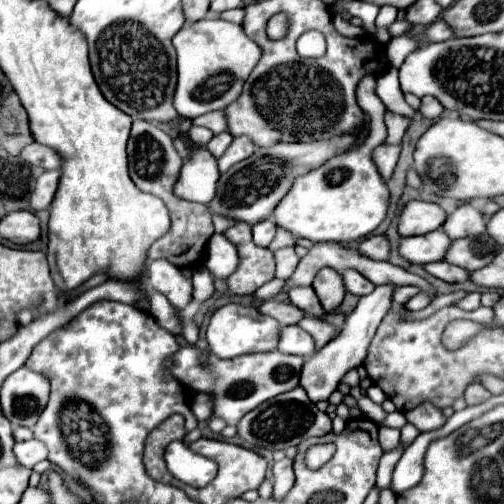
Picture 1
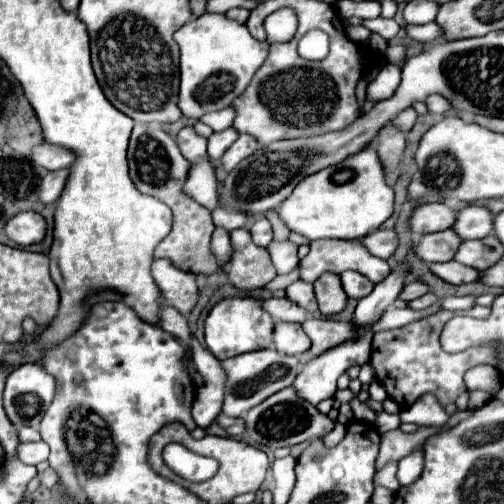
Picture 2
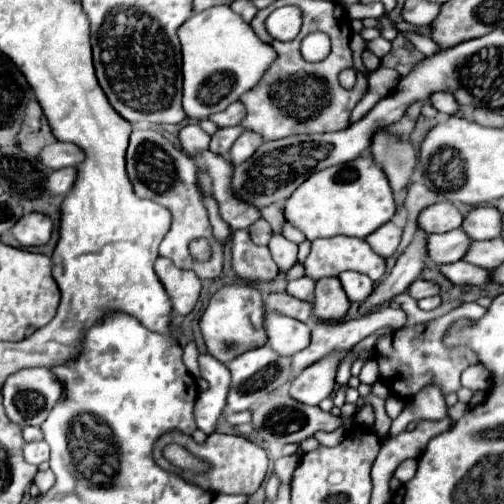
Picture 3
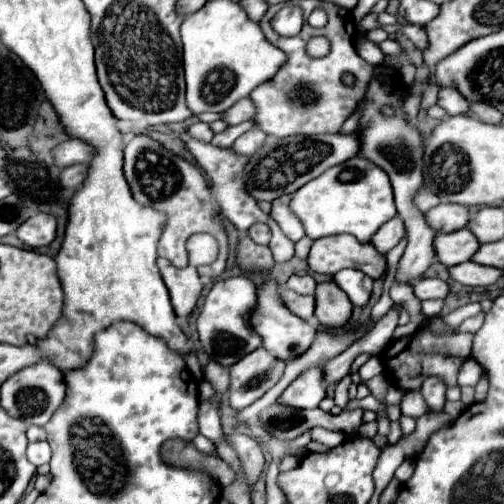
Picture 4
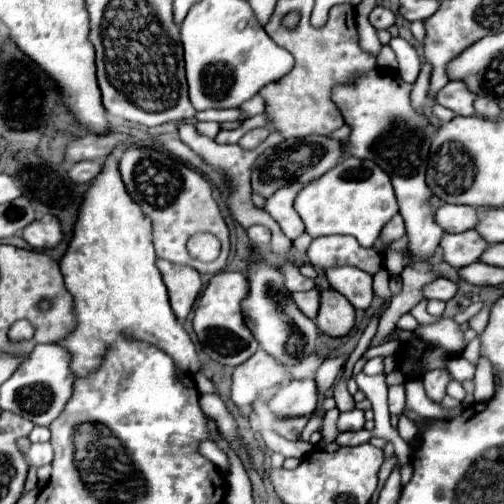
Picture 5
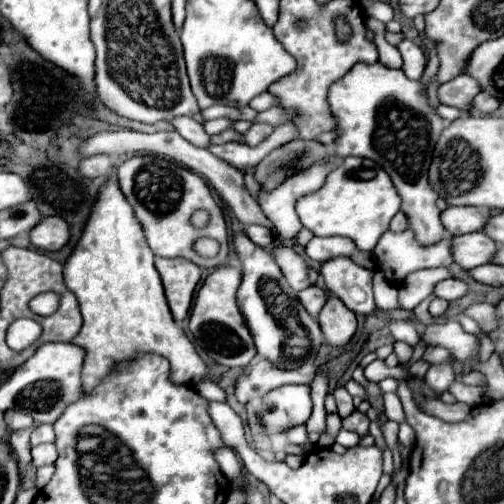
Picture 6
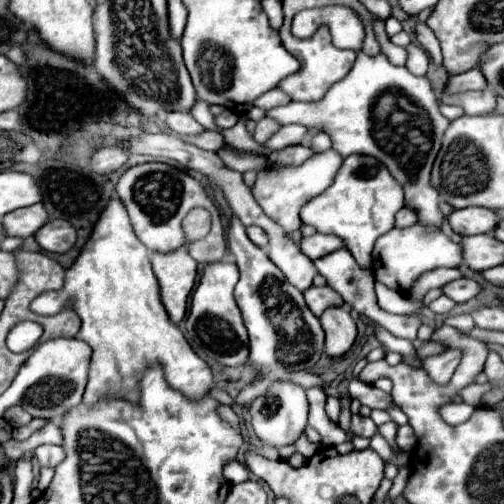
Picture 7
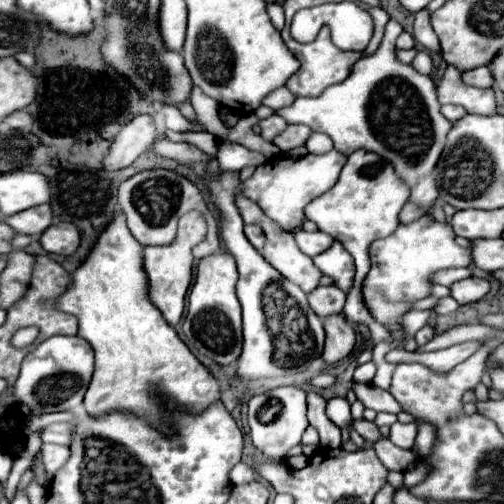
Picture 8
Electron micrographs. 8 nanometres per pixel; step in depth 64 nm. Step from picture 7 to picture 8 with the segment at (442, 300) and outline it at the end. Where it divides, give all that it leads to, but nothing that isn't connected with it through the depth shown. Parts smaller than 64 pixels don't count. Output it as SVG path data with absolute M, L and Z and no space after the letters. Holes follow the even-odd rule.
M448 296L448 298L440 298L440 300L438 300L434 312L436 312L436 314L452 314L452 312L458 310L458 306L460 306L460 304L458 304L452 296Z

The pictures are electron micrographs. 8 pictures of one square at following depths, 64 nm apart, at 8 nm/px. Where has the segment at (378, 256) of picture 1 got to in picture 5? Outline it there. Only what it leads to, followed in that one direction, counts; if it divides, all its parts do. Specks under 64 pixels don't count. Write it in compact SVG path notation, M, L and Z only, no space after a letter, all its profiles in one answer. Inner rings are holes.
M396 214L386 226L384 226L384 230L382 230L382 234L380 234L380 242L384 244L384 242L388 242L388 240L396 240L396 238L400 238L400 236L404 236L404 220L402 220L402 216L400 214Z

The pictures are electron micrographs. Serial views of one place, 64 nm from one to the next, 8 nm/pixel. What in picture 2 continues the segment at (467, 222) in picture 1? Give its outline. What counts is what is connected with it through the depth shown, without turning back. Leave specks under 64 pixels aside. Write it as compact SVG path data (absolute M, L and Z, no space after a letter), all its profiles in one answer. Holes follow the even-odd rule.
M470 204L458 212L458 220L452 228L460 232L462 240L486 238L494 232L494 214L484 206Z

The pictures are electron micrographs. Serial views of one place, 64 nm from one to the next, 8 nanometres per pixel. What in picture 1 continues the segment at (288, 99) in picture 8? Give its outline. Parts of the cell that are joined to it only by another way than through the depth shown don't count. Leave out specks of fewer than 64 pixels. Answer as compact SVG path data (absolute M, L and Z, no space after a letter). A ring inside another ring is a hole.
M220 110L220 112L208 112L208 114L198 116L196 120L192 120L192 124L224 132L226 130L226 114L224 114L224 110Z

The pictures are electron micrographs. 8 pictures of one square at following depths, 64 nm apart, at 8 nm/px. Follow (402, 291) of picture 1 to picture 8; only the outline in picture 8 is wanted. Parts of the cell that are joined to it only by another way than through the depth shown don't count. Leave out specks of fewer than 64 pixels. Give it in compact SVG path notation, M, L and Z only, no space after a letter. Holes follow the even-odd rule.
M472 276L468 280L460 280L452 284L450 290L452 290L452 298L458 300L458 304L470 304L470 302L482 300L490 292L490 282L484 278Z

